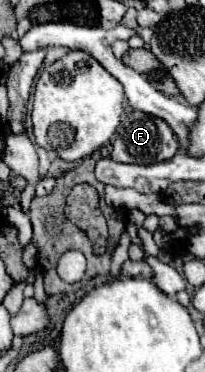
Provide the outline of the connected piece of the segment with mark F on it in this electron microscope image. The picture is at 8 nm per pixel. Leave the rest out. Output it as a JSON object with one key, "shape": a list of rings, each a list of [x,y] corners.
{"shape":[[[132,111],[130,117],[126,115],[124,121],[120,123],[120,127],[118,127],[118,137],[114,141],[110,157],[118,163],[150,165],[154,161],[168,161],[178,151],[180,151],[180,143],[176,139],[176,135],[170,131],[166,121],[152,117],[152,115],[146,115],[146,113],[140,113],[140,111]]]}

